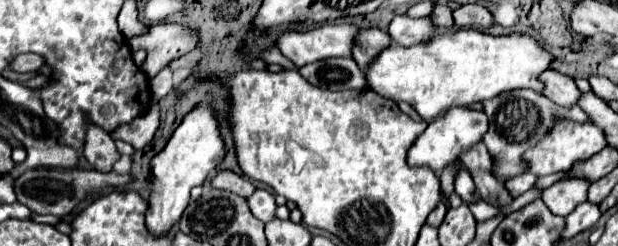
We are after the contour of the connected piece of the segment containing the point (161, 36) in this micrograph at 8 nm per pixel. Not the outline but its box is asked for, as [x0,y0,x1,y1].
[129,23,197,77]

